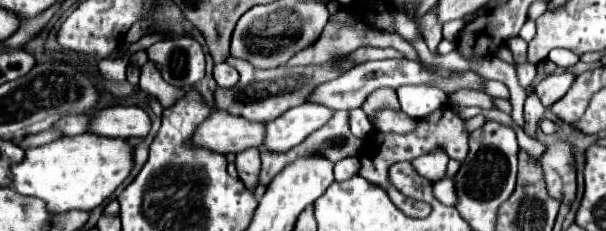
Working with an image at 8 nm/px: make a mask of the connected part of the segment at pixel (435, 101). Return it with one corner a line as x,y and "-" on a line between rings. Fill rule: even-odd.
434,84
400,86
396,92
398,92
402,112
408,114
410,118
422,118
448,102
446,92

